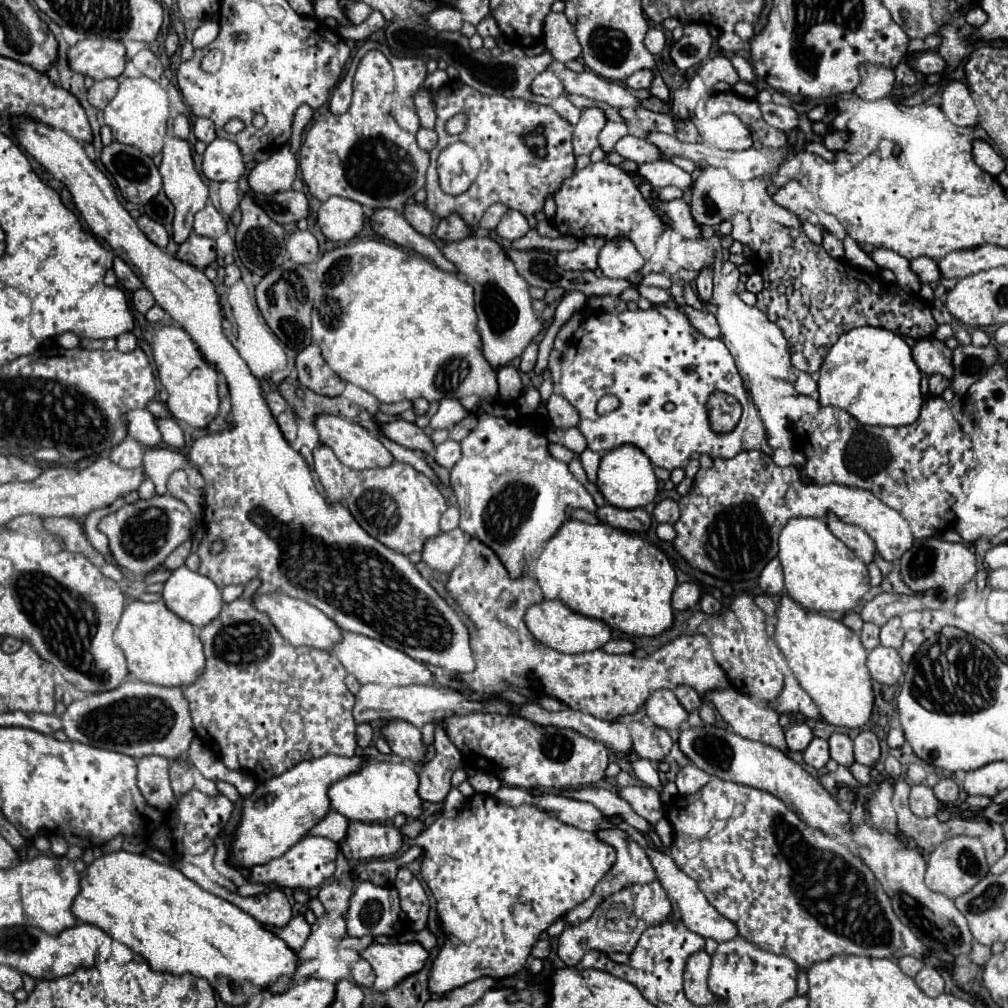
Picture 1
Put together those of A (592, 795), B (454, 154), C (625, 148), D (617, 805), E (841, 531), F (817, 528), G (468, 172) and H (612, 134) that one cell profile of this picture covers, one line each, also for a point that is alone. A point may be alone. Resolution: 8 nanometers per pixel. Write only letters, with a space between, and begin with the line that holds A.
A D
B G
C
E
F
H

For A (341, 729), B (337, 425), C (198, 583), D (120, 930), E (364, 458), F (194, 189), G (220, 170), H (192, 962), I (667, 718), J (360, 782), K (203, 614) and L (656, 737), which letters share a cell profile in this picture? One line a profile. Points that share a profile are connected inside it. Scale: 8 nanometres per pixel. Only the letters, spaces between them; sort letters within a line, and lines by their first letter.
A
B E
C K
D H
F
G
I
J
L

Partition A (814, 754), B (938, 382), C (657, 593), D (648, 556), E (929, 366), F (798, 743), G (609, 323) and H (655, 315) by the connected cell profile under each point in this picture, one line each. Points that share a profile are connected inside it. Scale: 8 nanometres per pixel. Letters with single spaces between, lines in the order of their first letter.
A
B
C D
E
F
G H

